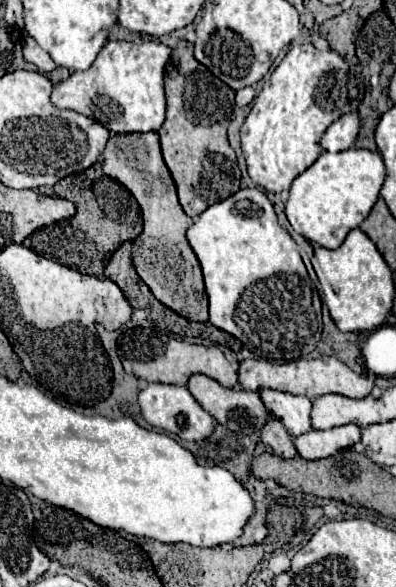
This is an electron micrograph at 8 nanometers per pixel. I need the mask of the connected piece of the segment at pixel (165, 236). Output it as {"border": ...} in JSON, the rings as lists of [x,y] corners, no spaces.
{"border":[[[158,133],[112,135],[102,153],[104,173],[122,183],[138,201],[144,219],[144,231],[134,239],[132,261],[140,279],[154,297],[190,321],[208,321],[208,295],[204,291],[200,263],[186,241],[186,229],[192,219],[182,211],[176,187],[168,167],[164,165]]]}

